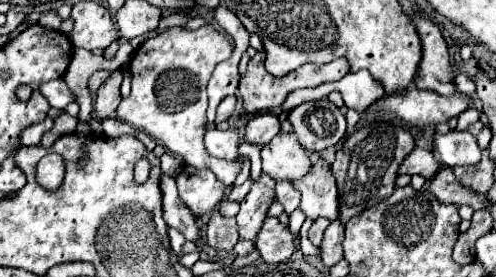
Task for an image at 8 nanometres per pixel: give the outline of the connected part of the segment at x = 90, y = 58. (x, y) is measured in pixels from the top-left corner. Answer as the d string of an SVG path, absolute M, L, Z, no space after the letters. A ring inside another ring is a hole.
M130 42L120 45L119 51L112 60L105 59L103 55L95 55L91 51L85 51L85 49L73 51L73 61L69 63L69 69L65 71L63 79L69 85L69 89L73 91L75 101L79 103L79 121L87 121L91 131L97 135L101 135L103 129L101 129L101 119L93 117L93 97L89 95L87 79L95 71L118 69L131 60L134 52Z

